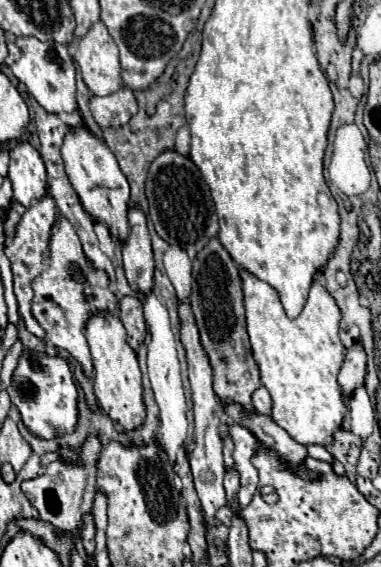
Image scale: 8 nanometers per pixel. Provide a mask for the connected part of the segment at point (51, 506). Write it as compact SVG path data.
M88 437L86 445L80 449L82 459L84 459L82 463L62 465L60 461L54 461L46 467L46 473L34 479L22 481L22 491L24 495L28 495L28 499L32 499L32 505L40 513L40 519L50 521L58 529L68 531L72 535L80 531L80 517L92 509L92 503L96 497L94 483L96 483L96 461L100 457L100 451L102 451L100 441L96 437Z

